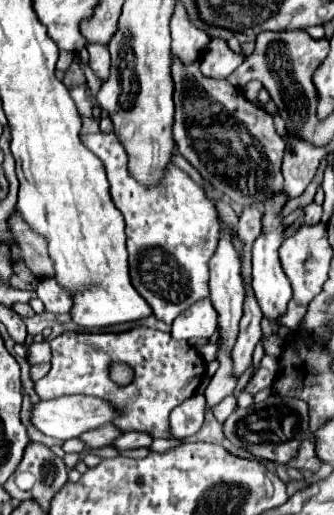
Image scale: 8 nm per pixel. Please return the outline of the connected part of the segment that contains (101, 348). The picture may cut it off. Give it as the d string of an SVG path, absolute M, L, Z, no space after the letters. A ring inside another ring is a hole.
M145 326L119 334L63 332L49 344L53 350L53 360L49 374L35 382L35 392L39 398L55 398L63 394L97 396L107 400L119 414L111 422L113 426L121 432L147 432L151 438L173 438L169 430L169 414L177 404L197 392L207 370L207 362L199 356L197 348L189 346L185 340L175 340L171 334ZM113 362L127 362L135 370L135 378L129 386L121 388L111 382L109 368Z

